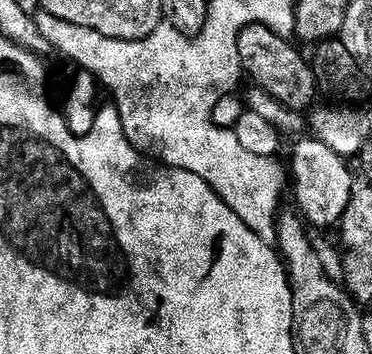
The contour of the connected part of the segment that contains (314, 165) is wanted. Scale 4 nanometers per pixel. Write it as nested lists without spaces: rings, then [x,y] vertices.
[[[307,137],[292,153],[290,181],[294,183],[294,195],[302,211],[301,216],[316,227],[337,226],[352,200],[355,185],[352,175],[341,156],[329,155],[324,143],[315,137]]]

